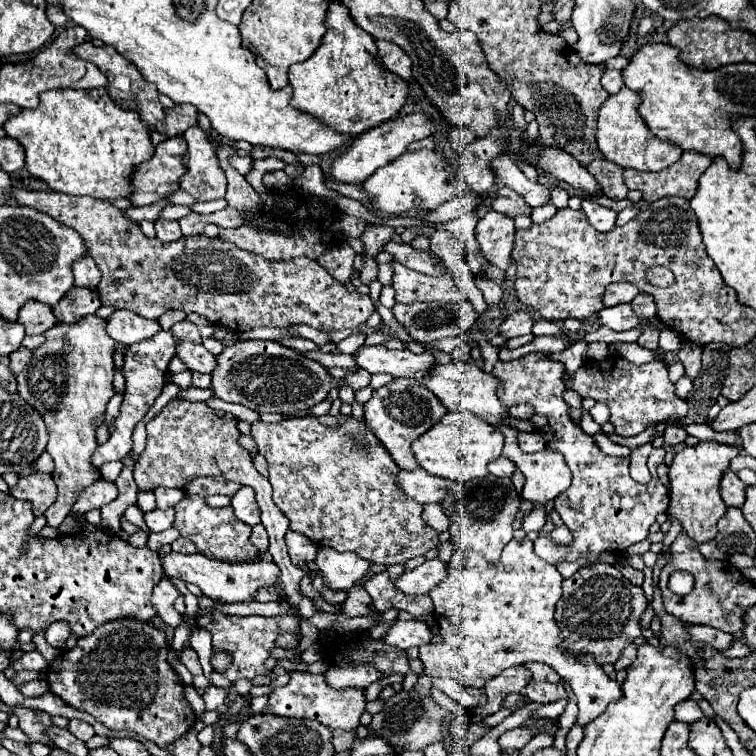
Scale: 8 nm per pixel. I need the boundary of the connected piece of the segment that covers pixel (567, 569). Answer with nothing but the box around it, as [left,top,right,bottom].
[556,560,592,578]

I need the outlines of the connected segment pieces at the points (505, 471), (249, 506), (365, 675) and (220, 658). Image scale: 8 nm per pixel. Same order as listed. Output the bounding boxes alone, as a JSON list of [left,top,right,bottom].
[[488,458,516,478],[232,486,260,526],[326,664,382,690],[210,650,232,674]]

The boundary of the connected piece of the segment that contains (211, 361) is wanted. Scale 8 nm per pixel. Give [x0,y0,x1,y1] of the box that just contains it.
[176,340,216,374]

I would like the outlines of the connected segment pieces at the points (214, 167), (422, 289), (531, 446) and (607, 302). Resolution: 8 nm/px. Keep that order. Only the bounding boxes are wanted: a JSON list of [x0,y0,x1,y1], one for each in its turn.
[[180,126,226,202],[392,264,460,304],[518,432,546,452],[604,284,640,308]]

